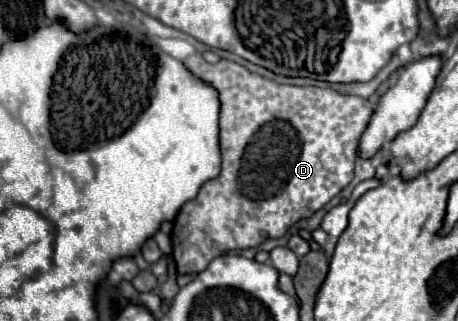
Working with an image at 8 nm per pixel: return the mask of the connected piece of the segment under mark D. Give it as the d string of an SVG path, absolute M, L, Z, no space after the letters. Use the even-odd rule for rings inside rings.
M194 53L190 57L184 59L184 67L198 79L206 81L208 85L212 85L216 91L218 91L218 99L220 99L220 153L222 153L222 171L216 179L210 179L206 181L202 187L200 187L200 193L192 199L192 201L186 201L182 205L182 209L178 211L176 219L174 219L174 229L172 229L172 239L174 239L174 261L176 261L176 269L178 273L200 273L208 267L208 263L226 253L226 251L236 251L236 249L250 249L250 247L258 247L264 239L268 237L282 237L298 219L302 217L310 217L312 213L316 213L318 209L322 209L334 195L338 195L346 185L348 181L352 181L354 177L354 163L356 163L356 157L358 157L358 141L364 133L364 129L368 127L368 121L374 113L374 107L370 105L368 99L362 99L362 97L352 97L352 95L340 95L338 91L334 89L322 89L322 87L296 87L296 85L280 85L276 81L270 81L270 79L264 79L262 75L256 75L256 73L250 73L246 67L234 63L234 61L226 61L226 59L220 59L218 63L206 63L204 57L200 53Z

